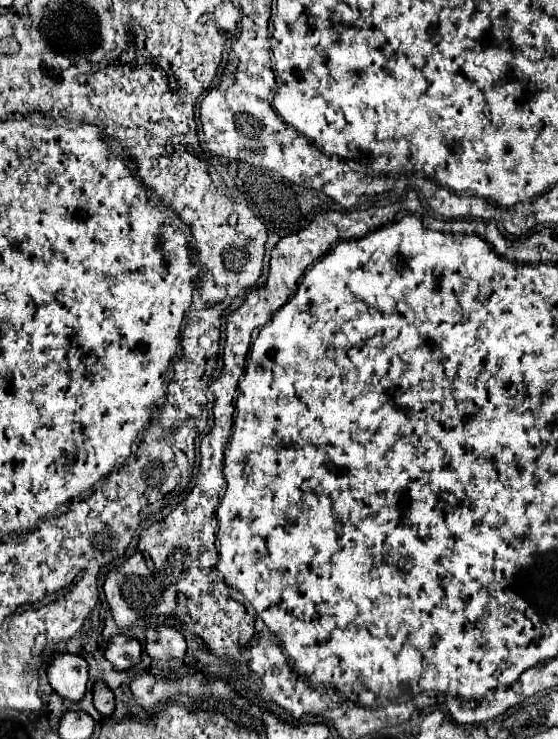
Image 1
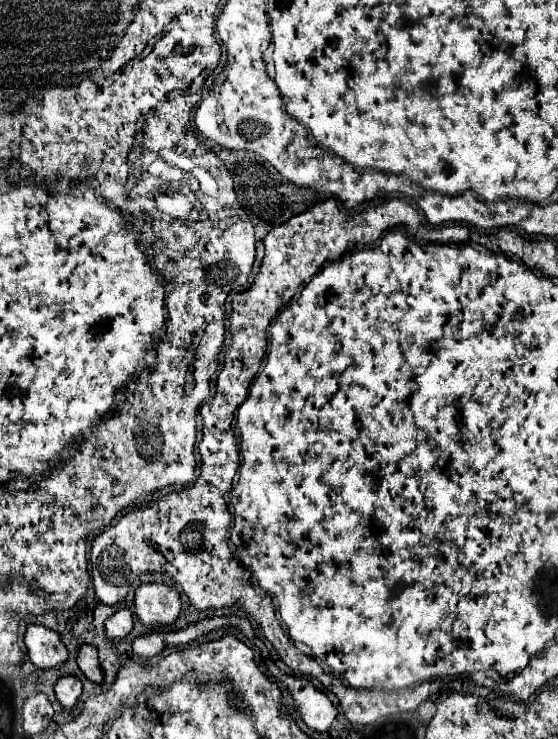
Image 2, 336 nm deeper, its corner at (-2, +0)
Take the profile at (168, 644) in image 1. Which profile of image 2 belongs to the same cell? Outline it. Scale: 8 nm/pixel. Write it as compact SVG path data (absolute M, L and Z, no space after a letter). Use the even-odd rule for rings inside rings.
M142 583L136 591L134 607L144 627L172 625L180 613L180 595L164 583Z

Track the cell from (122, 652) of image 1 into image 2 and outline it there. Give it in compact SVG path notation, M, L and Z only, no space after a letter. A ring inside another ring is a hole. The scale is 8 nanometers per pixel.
M128 609L116 611L108 621L106 621L106 637L112 641L124 639L132 631L132 613Z

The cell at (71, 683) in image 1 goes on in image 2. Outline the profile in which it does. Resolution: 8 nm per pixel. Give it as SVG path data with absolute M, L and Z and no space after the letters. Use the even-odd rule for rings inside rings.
M28 625L24 643L28 649L30 661L38 669L62 667L68 661L68 649L60 641L60 635L42 625Z

